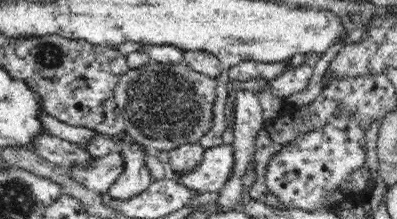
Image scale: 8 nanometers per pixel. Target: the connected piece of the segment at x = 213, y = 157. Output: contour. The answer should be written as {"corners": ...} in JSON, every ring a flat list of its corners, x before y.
{"corners":[[222,144,205,149,200,163,186,173,169,173,168,176,179,184,184,184,193,192,217,192,233,170,233,146]]}

